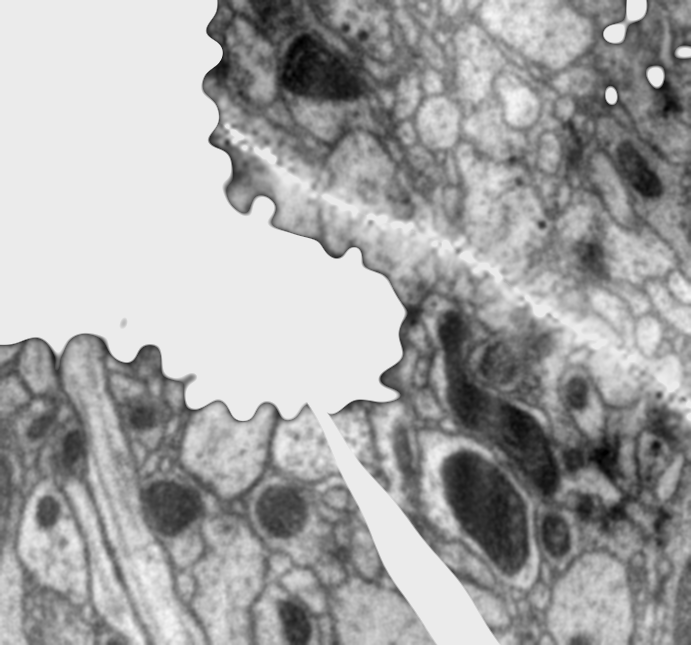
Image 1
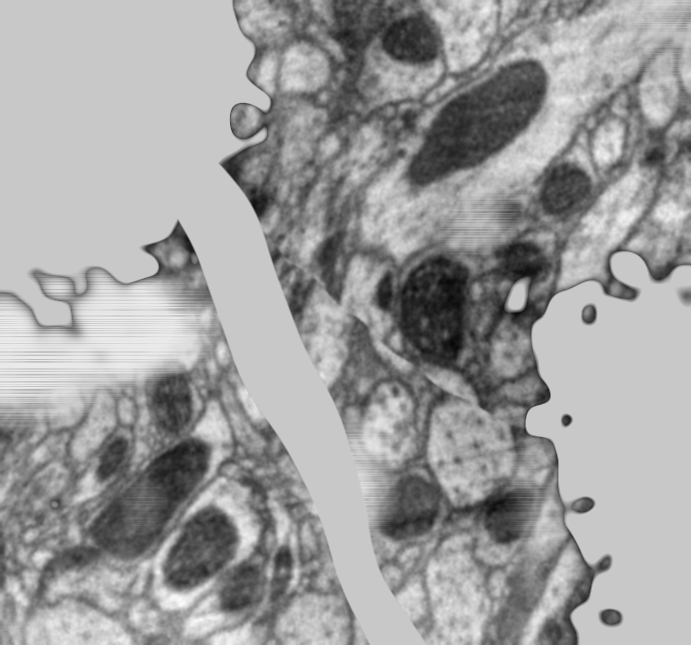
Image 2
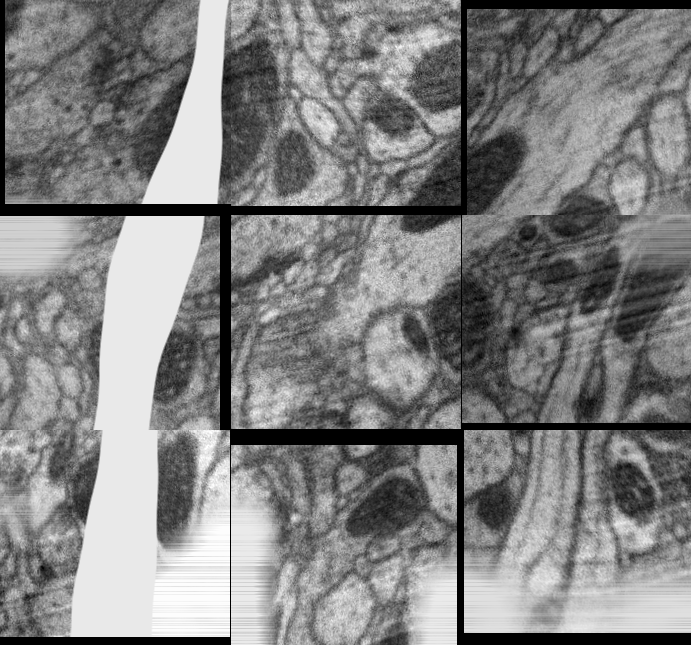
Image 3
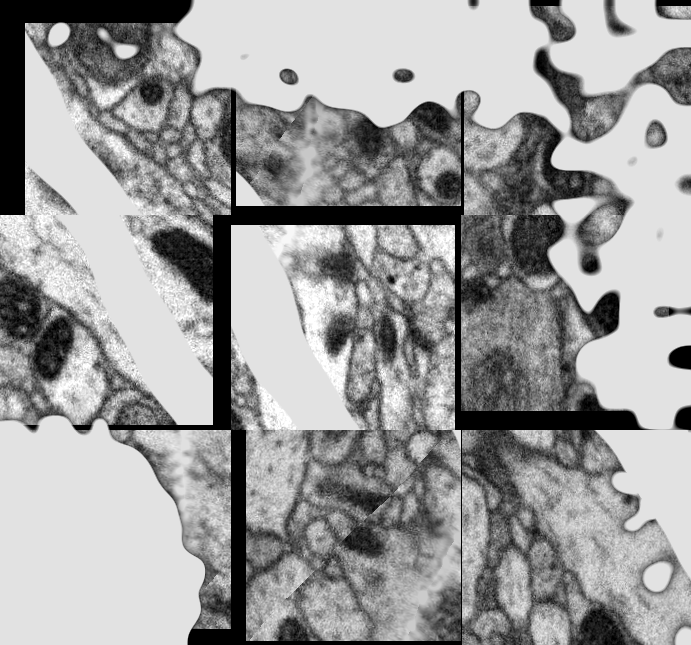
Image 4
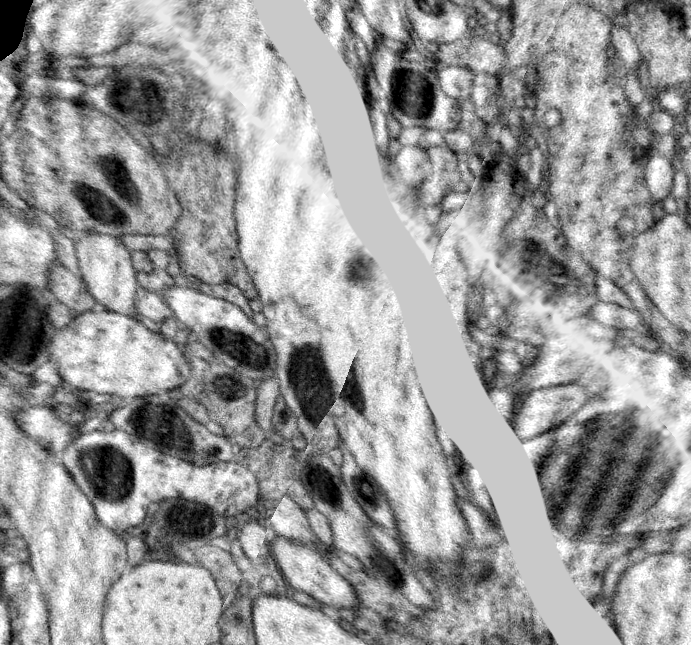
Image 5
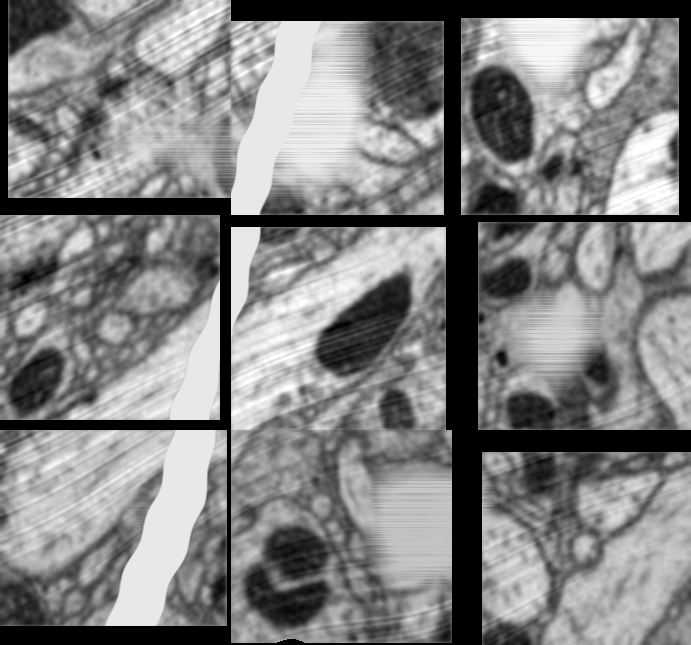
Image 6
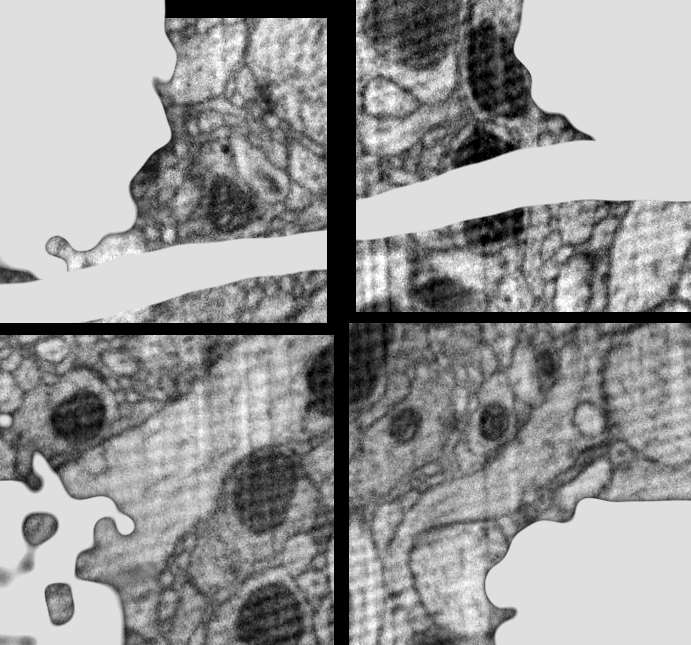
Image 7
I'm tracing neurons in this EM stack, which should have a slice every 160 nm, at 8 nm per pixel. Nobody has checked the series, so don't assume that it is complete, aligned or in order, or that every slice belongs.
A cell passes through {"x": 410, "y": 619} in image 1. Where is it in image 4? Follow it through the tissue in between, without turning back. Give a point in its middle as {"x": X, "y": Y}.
{"x": 329, "y": 605}

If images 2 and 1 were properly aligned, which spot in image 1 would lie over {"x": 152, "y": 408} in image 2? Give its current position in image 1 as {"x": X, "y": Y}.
{"x": 543, "y": 362}

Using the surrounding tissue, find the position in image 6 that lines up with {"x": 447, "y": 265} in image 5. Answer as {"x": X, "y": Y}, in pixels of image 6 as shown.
{"x": 287, "y": 293}

